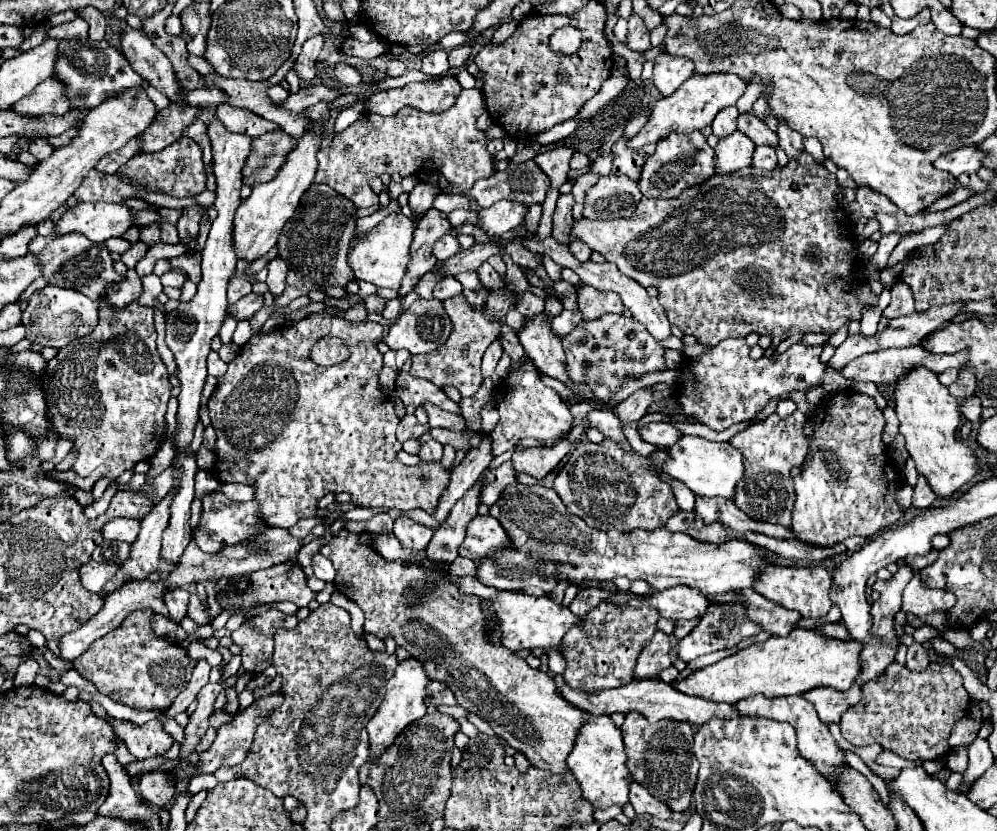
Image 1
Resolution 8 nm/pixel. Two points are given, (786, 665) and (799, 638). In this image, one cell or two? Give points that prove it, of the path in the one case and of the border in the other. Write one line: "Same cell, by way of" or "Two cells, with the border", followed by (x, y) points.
Same cell, by way of (793, 652)

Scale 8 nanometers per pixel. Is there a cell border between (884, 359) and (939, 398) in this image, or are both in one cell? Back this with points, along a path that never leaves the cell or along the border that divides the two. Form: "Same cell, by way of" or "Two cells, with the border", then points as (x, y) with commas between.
Two cells, with the border (896, 383), (897, 380), (904, 378), (909, 372), (921, 369), (922, 367), (938, 375)

